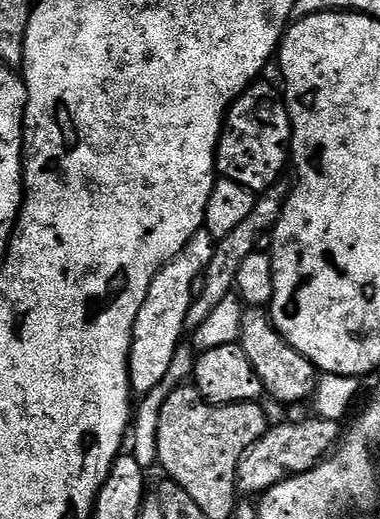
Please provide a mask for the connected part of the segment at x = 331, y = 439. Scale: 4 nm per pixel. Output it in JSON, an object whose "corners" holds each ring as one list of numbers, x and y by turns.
{"corners":[[299,420,296,424,279,424,268,427,266,434,243,455,239,463,240,493,262,494,277,486,288,476,300,476,316,468,321,460,331,455,341,439,341,424,337,420]]}

